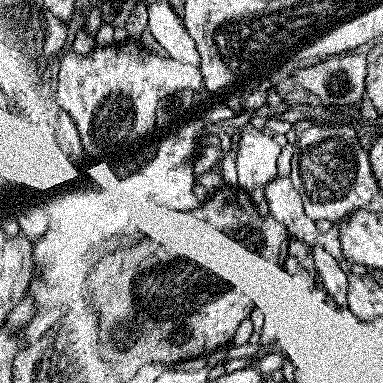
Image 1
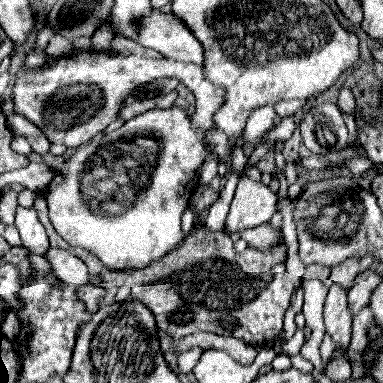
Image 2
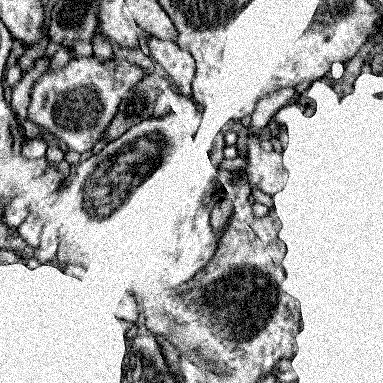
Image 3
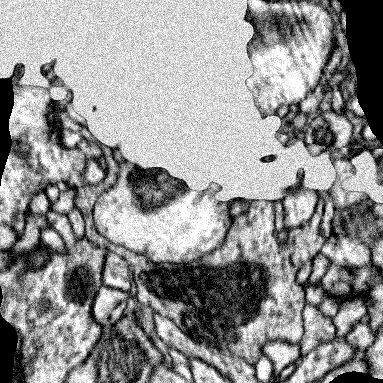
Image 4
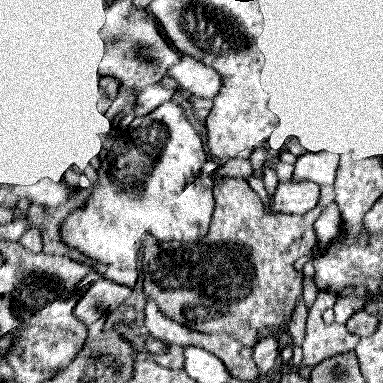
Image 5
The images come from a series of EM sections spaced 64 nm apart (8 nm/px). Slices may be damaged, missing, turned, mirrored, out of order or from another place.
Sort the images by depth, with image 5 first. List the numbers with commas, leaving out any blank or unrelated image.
5, 4, 3, 2, 1

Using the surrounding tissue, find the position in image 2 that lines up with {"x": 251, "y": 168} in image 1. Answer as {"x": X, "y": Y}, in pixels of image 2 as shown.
{"x": 234, "y": 219}

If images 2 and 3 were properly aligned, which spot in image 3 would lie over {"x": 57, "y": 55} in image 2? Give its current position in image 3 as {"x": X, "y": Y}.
{"x": 60, "y": 50}

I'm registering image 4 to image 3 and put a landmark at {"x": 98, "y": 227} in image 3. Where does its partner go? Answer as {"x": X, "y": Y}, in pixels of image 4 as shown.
{"x": 146, "y": 223}

